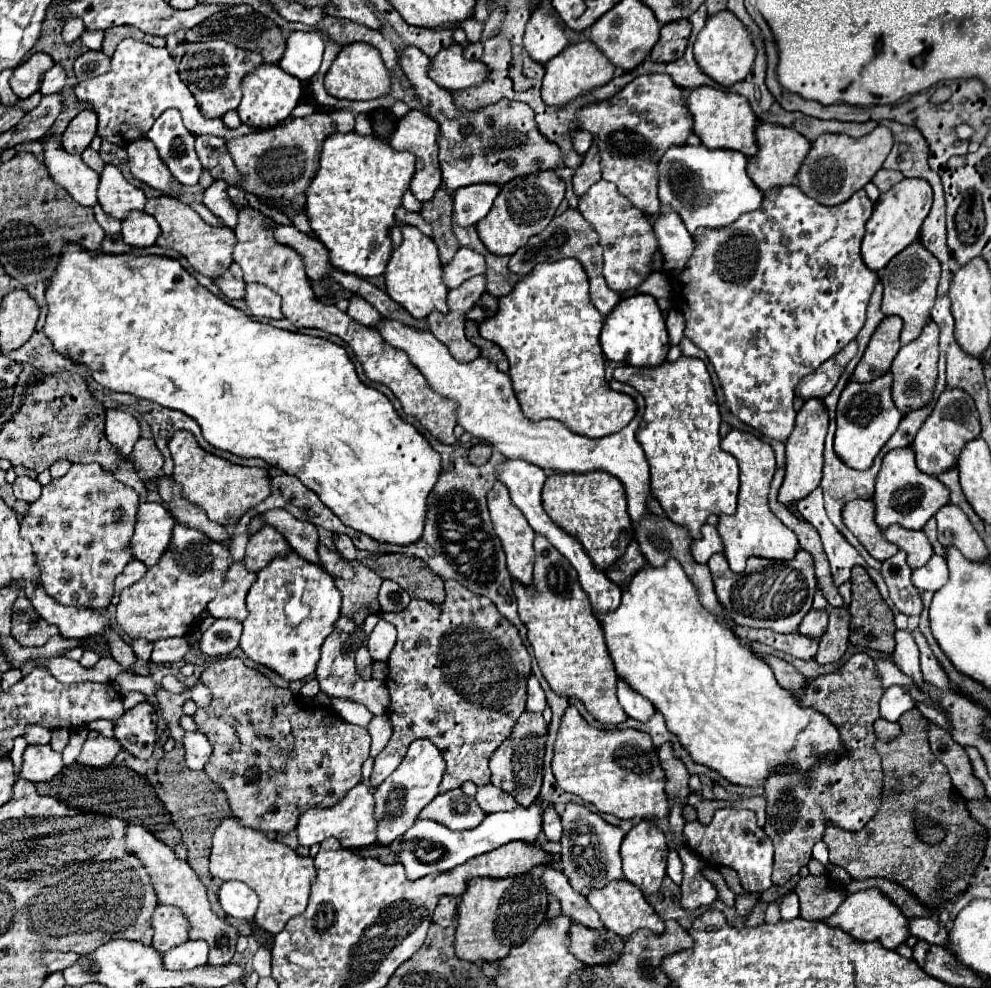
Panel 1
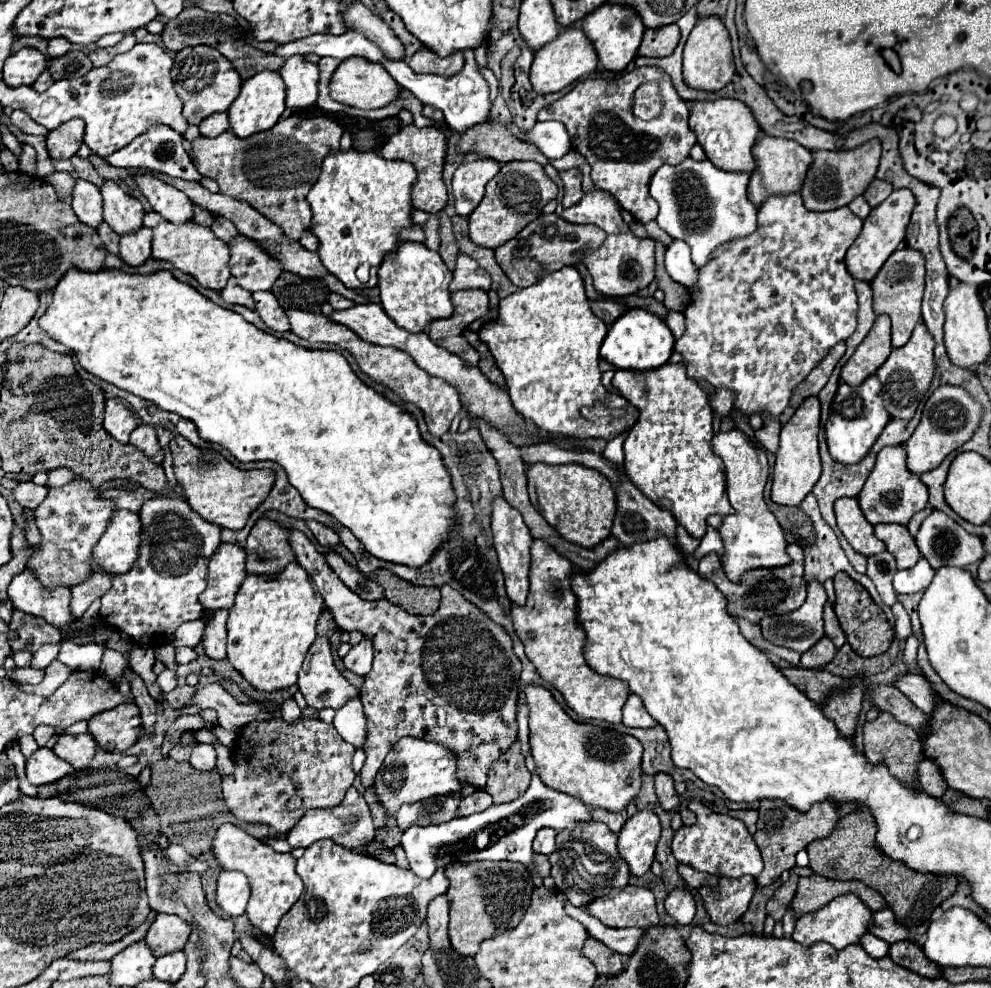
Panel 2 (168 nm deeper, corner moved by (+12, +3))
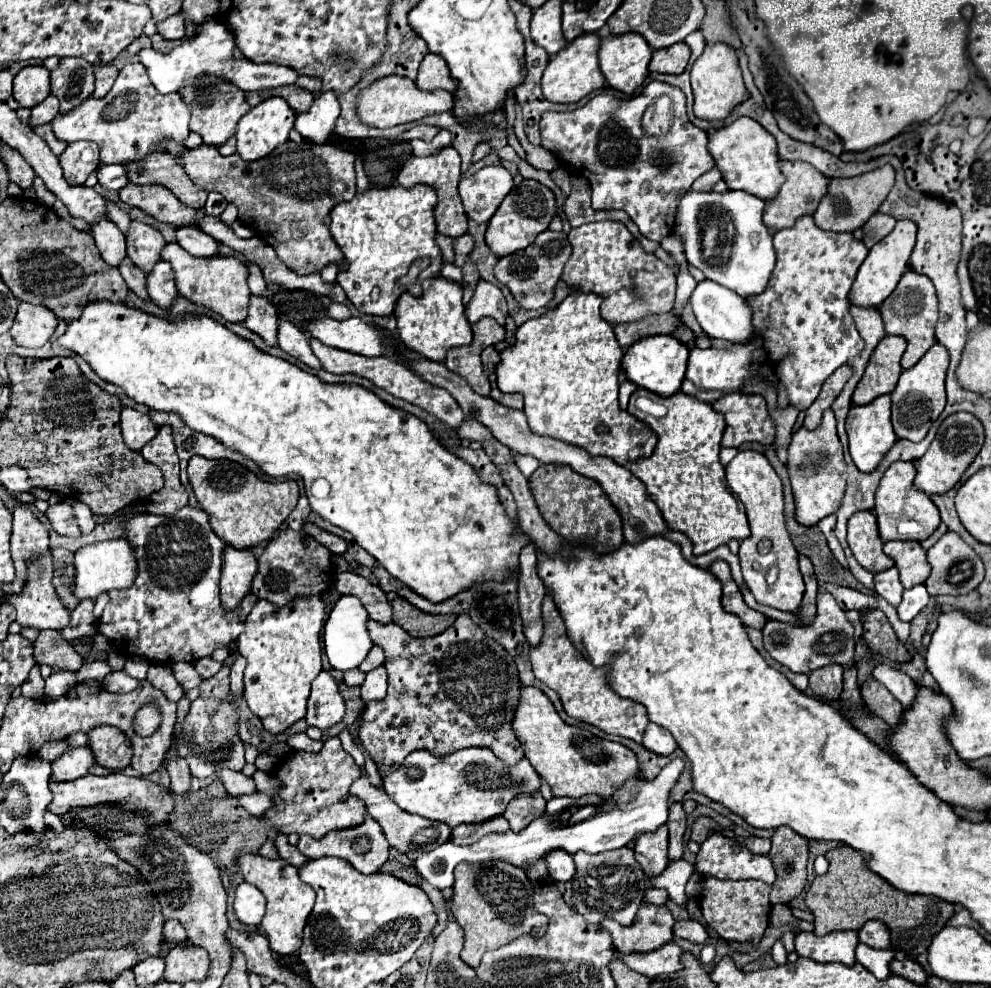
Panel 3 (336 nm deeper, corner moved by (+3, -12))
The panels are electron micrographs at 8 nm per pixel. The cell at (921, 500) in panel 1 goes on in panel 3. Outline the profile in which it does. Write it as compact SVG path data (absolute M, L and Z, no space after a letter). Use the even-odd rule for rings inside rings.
M895 462L891 468L887 468L887 472L879 484L873 512L877 516L879 534L881 534L883 542L889 542L889 540L917 540L917 542L921 542L921 540L929 538L941 522L937 506L931 502L931 498L927 494L919 492L913 486L913 478L915 478L913 462Z

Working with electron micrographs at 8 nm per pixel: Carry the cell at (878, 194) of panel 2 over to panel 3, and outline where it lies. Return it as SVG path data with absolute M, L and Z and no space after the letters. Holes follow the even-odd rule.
M877 212L873 214L871 220L867 220L867 224L863 226L863 242L867 244L867 248L871 248L875 242L879 242L885 234L889 234L893 230L893 226L897 224L897 220L889 214Z

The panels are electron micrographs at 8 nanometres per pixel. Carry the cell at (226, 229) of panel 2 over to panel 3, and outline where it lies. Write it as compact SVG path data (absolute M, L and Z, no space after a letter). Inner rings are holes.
M247 262L245 266L247 266L247 270L249 270L249 278L247 278L247 282L249 282L249 290L251 290L251 294L271 298L273 294L267 290L267 284L265 284L265 280L263 280L263 276L261 276L259 266L253 264L253 262Z

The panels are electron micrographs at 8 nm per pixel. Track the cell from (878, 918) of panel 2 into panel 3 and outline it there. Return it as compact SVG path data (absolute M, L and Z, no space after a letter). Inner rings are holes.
M869 920L861 930L859 930L859 940L871 948L877 950L889 950L891 940L889 940L889 928L881 920Z

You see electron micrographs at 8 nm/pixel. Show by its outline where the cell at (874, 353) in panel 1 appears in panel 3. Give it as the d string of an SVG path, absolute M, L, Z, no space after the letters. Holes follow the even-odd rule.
M885 336L875 352L869 358L865 374L853 392L853 404L867 404L881 394L891 394L899 374L901 374L901 356L905 352L905 338Z

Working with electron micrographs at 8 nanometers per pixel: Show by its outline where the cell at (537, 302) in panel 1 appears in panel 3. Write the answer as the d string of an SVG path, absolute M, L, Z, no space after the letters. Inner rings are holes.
M575 290L559 306L547 310L543 316L523 322L517 328L515 344L499 354L501 362L497 364L497 386L501 392L523 394L523 412L527 416L529 428L535 434L575 444L579 448L585 448L591 456L607 456L623 466L627 460L633 462L641 456L649 456L657 444L657 434L649 426L633 418L629 412L623 412L619 408L617 390L623 350L619 350L613 326L601 318L599 306L599 294L585 294L581 290ZM599 424L607 426L609 432L599 434L595 430Z

